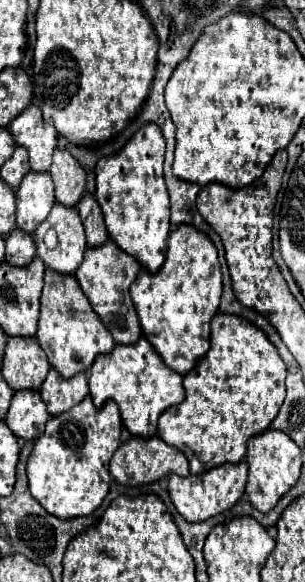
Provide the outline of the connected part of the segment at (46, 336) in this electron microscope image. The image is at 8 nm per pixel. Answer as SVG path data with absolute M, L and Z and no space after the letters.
M51 268L45 270L45 286L41 294L41 318L35 338L45 350L51 366L63 376L73 378L77 372L91 368L99 354L109 354L115 348L109 330L95 316L87 296L83 294L73 274L61 274Z

